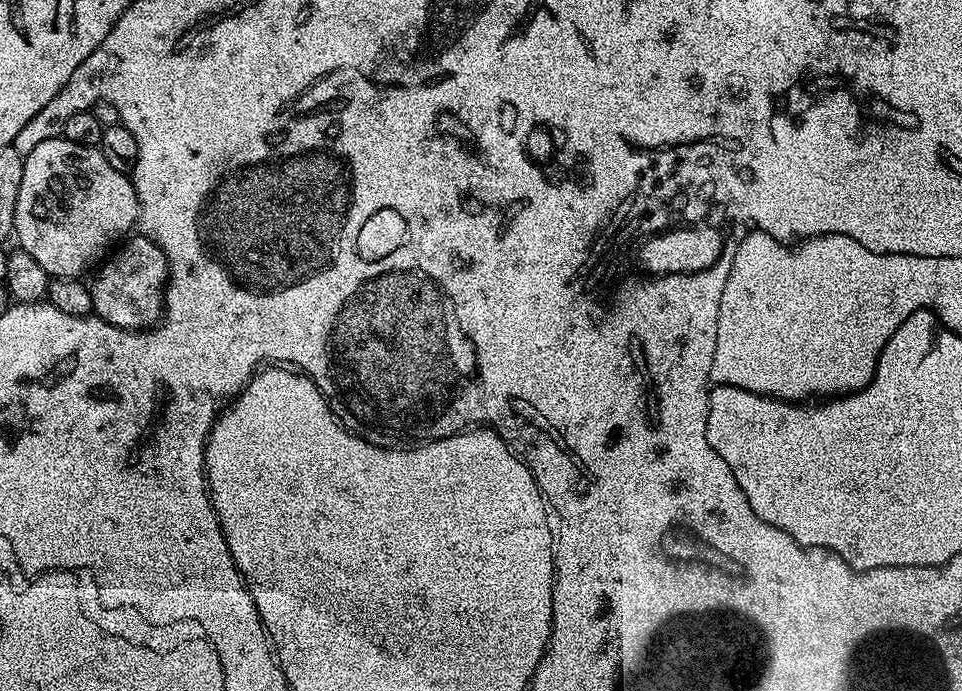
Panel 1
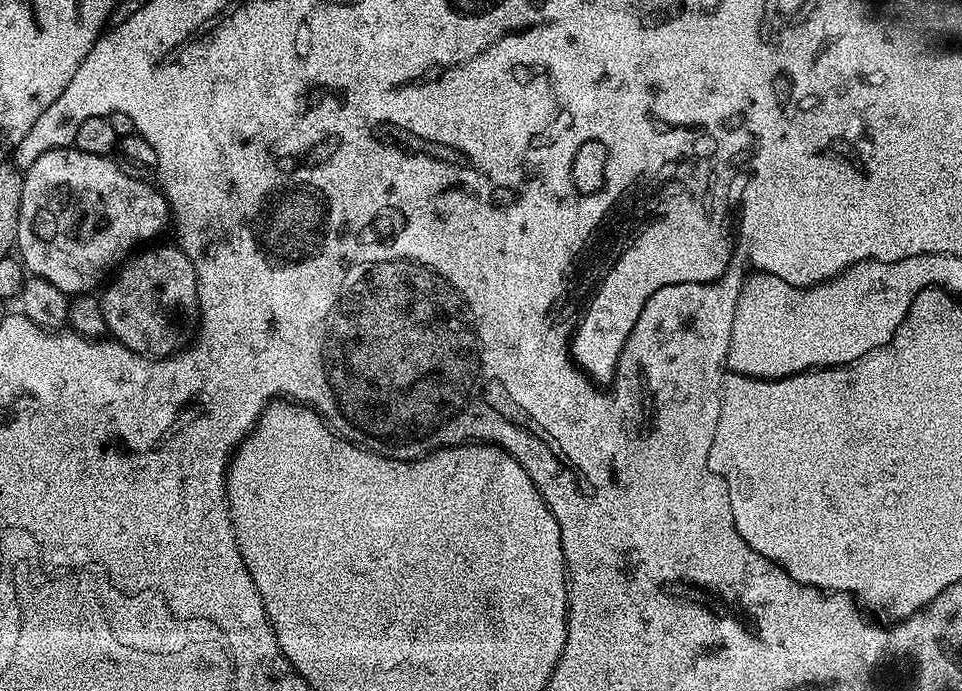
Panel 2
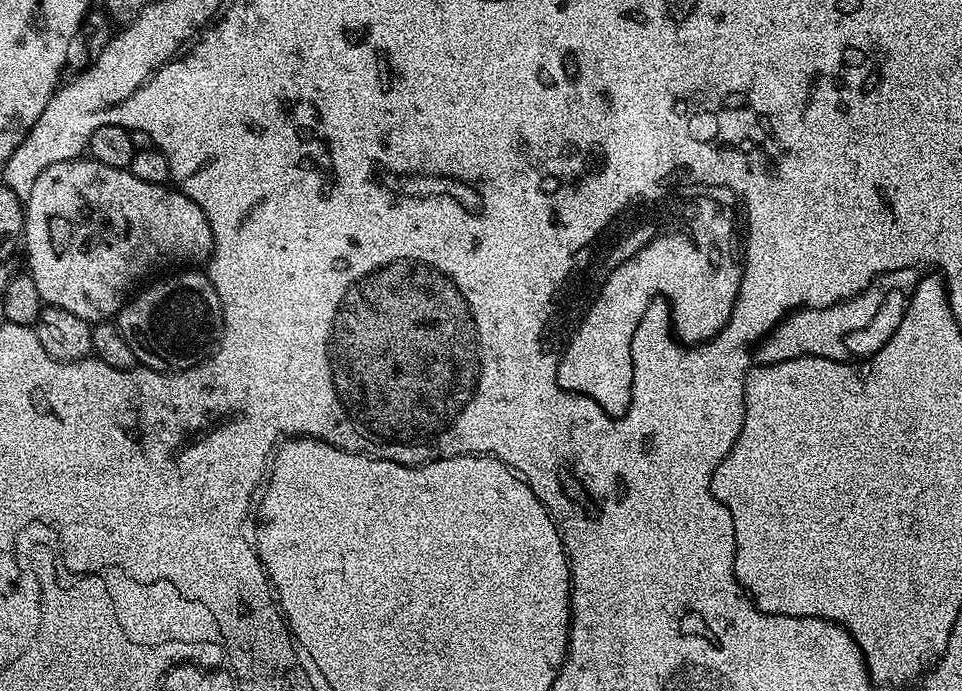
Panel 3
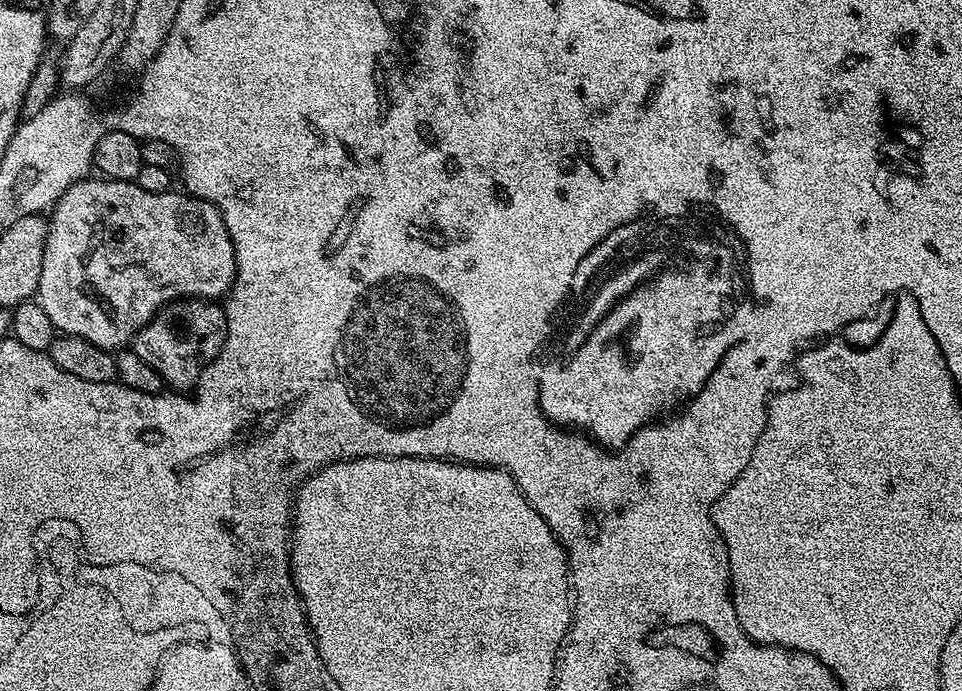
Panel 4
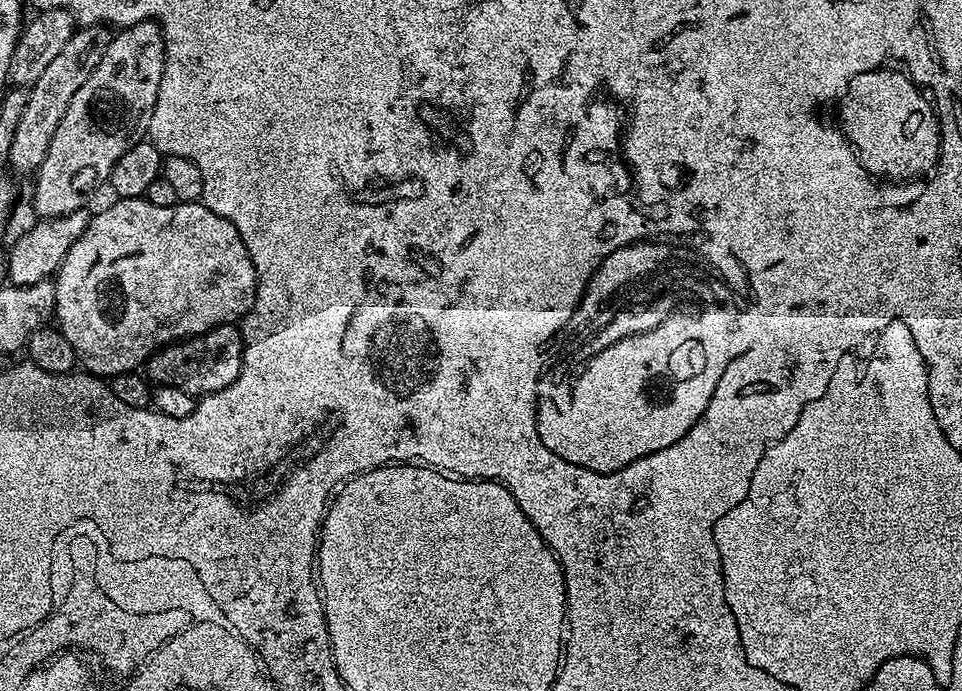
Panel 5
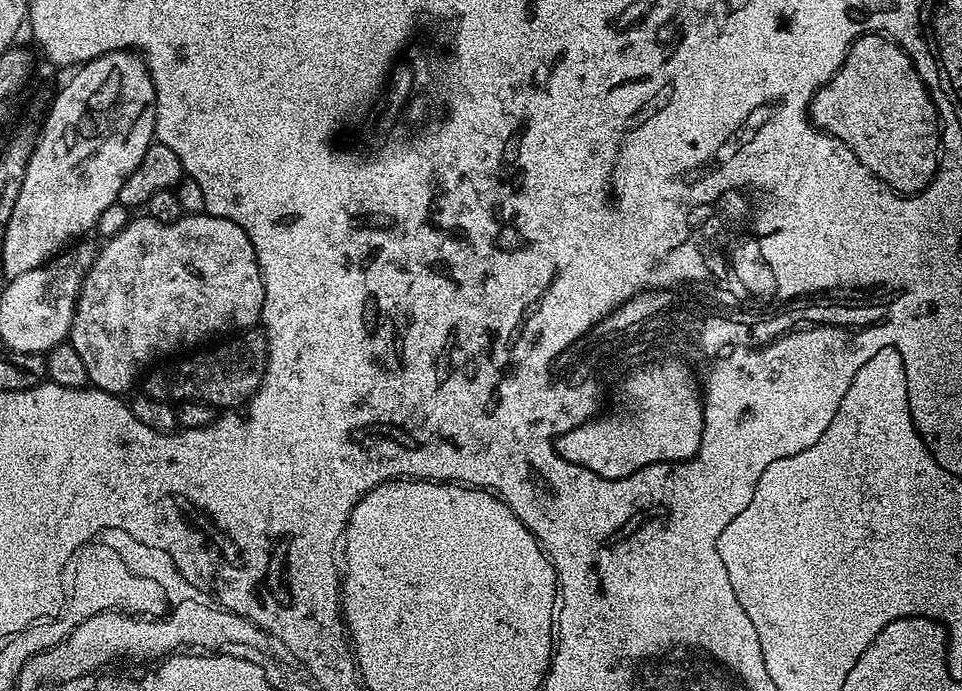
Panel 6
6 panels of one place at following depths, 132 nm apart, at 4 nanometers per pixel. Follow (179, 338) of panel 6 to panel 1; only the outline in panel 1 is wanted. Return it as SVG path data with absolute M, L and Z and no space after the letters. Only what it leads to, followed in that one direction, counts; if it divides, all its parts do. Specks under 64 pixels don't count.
M49 138L46 142L38 142L38 146L34 146L34 150L30 150L30 154L24 157L22 186L18 186L18 206L16 207L16 226L14 229L14 236L17 241L20 239L20 242L18 242L19 247L27 251L31 258L34 258L35 262L38 262L38 265L42 266L42 269L48 272L49 277L79 277L79 272L86 271L88 267L91 269L93 265L95 265L97 261L99 261L101 257L113 247L113 245L123 241L125 237L137 227L139 218L140 203L136 197L136 191L134 190L131 179L129 179L125 173L114 170L114 166L110 166L110 162L106 162L106 158L100 153L99 147L87 148L86 146L78 146L74 142L70 142L63 138L57 138L57 140L56 138Z

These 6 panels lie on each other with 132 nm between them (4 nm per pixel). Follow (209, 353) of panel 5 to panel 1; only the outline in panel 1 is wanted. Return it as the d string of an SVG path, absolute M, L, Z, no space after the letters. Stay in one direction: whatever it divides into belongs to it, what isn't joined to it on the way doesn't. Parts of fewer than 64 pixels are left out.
M143 234L129 235L95 272L96 277L90 281L92 312L101 320L119 328L147 330L163 317L164 290L168 286L168 259L150 238Z

